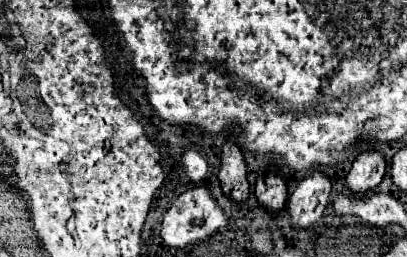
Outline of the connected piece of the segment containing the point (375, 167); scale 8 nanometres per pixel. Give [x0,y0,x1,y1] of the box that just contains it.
[347,150,385,192]

